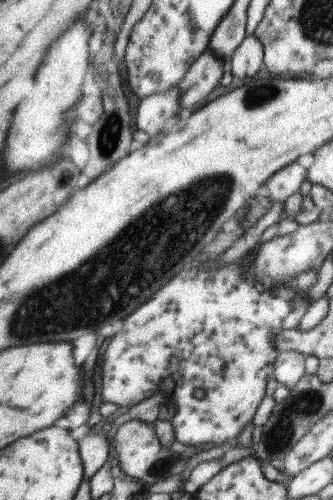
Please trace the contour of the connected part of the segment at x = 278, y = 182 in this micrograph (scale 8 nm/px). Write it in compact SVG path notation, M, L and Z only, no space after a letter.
M292 162L280 171L277 171L268 181L268 197L274 203L285 203L286 199L296 193L307 179L307 169L299 162Z

